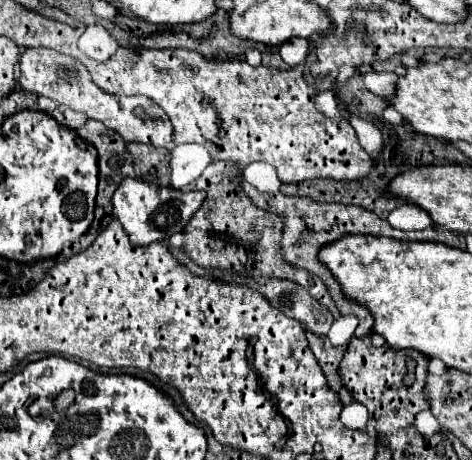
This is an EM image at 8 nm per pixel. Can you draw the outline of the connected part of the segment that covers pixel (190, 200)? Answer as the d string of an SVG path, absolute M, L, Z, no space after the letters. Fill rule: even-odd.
M124 179L112 197L114 217L122 223L124 231L136 245L150 245L154 241L164 241L174 233L184 231L188 219L200 209L206 199L206 191L184 193L174 187L158 187L156 183L140 179Z

